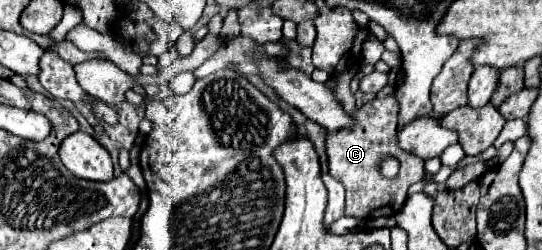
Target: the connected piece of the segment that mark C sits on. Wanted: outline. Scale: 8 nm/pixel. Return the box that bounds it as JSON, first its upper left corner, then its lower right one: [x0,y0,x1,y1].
[327,67,423,218]

